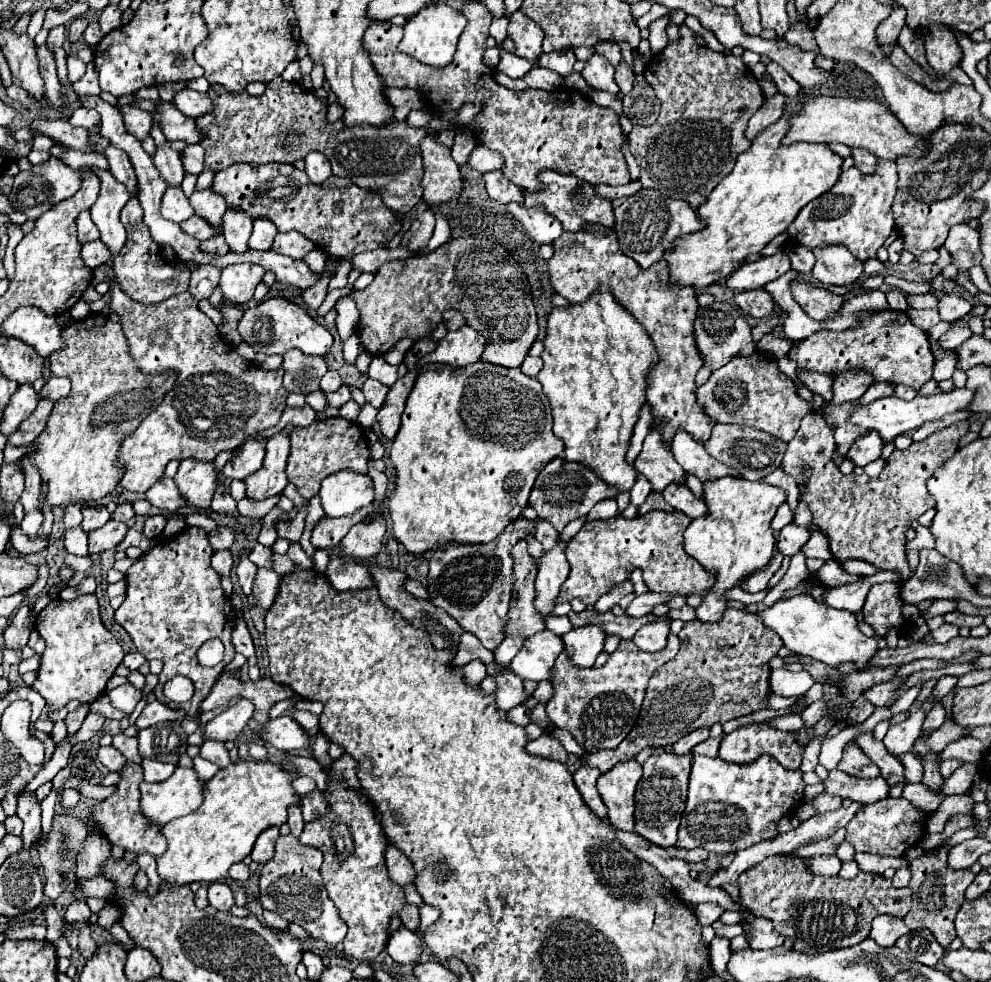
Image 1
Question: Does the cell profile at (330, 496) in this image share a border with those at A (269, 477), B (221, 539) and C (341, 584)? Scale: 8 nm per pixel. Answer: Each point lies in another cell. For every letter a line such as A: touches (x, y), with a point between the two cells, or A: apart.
A: apart
B: apart
C: apart

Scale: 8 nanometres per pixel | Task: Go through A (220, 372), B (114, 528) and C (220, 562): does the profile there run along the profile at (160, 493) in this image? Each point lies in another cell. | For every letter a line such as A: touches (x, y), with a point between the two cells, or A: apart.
A: touches (154, 482)
B: apart
C: apart

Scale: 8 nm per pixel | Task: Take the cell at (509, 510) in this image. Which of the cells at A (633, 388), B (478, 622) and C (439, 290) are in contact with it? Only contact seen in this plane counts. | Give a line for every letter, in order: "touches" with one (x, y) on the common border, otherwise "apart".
A: touches (551, 415)
B: touches (478, 542)
C: touches (499, 364)

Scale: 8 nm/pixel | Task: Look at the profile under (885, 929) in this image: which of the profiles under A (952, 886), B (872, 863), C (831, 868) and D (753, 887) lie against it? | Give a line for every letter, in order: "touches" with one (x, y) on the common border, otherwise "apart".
A: touches (906, 924)
B: apart
C: apart
D: touches (882, 914)

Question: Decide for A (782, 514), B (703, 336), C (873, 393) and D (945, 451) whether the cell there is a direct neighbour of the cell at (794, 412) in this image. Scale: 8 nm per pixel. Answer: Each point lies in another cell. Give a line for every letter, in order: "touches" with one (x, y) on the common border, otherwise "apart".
A: apart
B: touches (733, 357)
C: apart
D: touches (799, 426)

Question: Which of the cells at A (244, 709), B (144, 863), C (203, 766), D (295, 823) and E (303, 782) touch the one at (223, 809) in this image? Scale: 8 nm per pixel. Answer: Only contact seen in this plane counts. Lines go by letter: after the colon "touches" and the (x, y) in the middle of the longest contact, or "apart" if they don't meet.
A: apart
B: touches (158, 872)
C: touches (212, 776)
D: touches (288, 808)
E: touches (294, 788)

